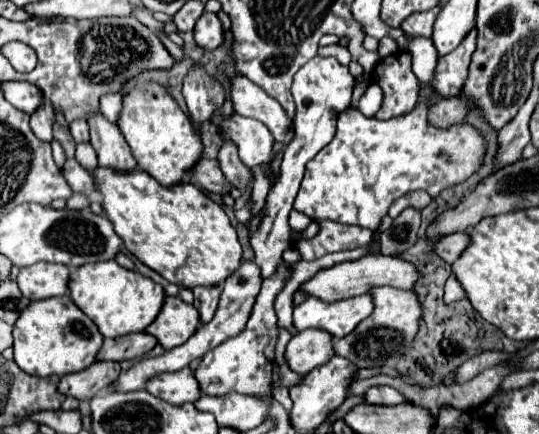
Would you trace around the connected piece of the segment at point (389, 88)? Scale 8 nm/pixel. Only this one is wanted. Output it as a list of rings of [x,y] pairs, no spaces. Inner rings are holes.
[[[396,51],[376,63],[372,81],[384,93],[384,103],[374,115],[376,119],[392,119],[412,111],[418,103],[418,79],[412,73],[412,57],[408,51]]]

